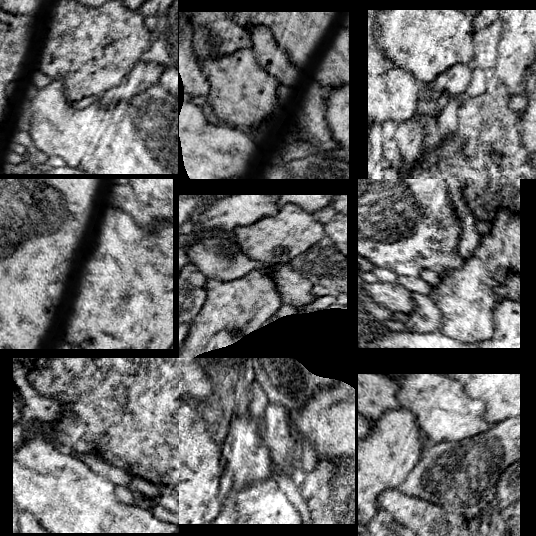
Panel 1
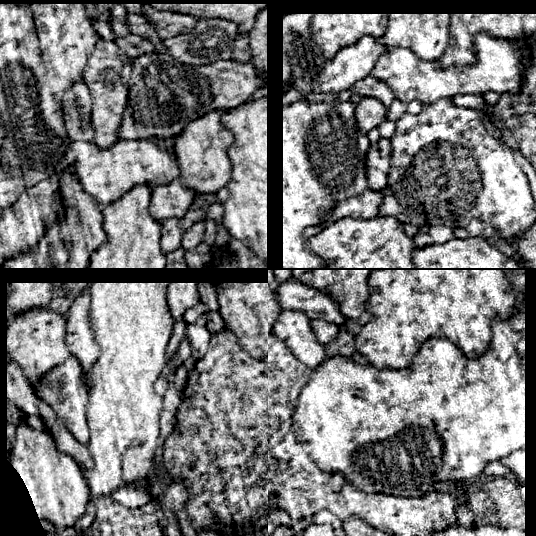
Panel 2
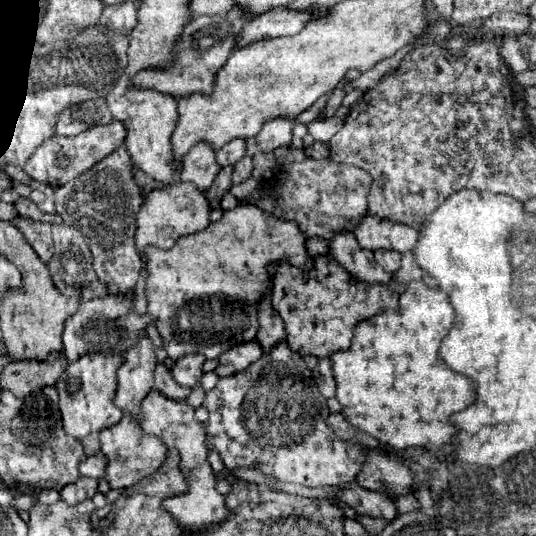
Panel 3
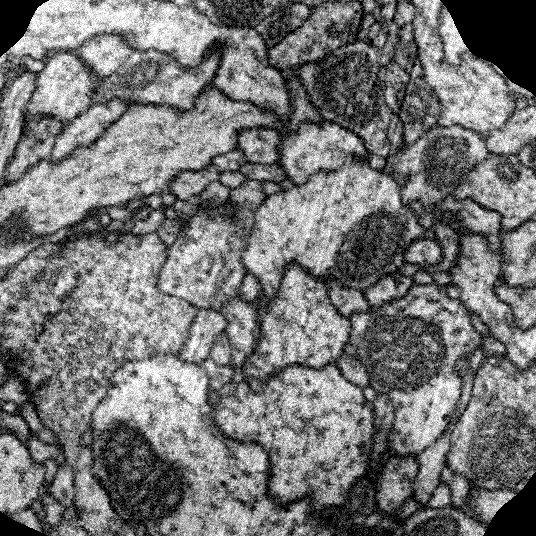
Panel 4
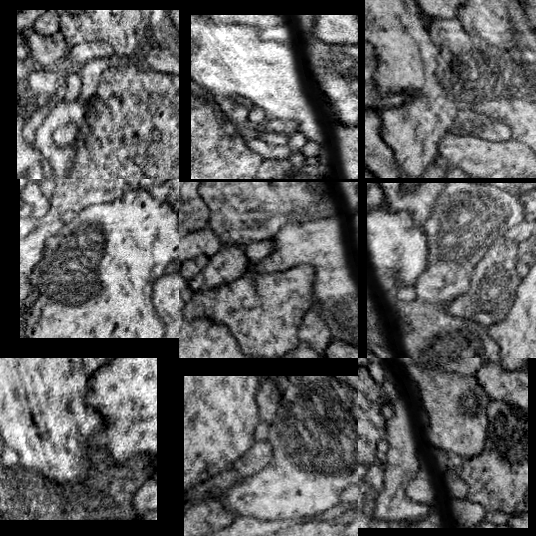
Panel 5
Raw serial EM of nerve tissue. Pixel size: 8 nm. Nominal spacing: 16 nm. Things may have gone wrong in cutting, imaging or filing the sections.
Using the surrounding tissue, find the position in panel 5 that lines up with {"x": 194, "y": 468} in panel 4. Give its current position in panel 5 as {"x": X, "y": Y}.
{"x": 110, "y": 297}

